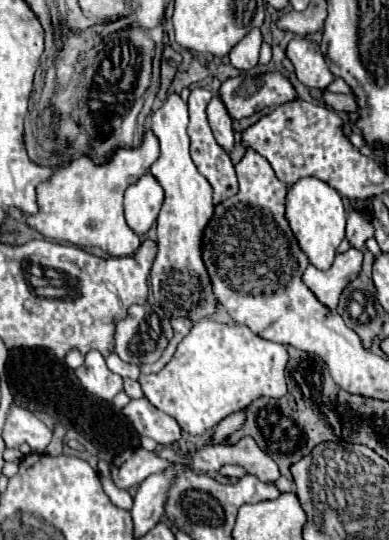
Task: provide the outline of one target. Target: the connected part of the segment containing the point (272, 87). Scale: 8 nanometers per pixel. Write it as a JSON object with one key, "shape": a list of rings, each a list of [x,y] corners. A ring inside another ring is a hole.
{"shape":[[[278,72],[260,76],[236,76],[222,82],[218,96],[226,106],[230,118],[242,120],[264,108],[294,100],[296,92],[288,78]]]}

